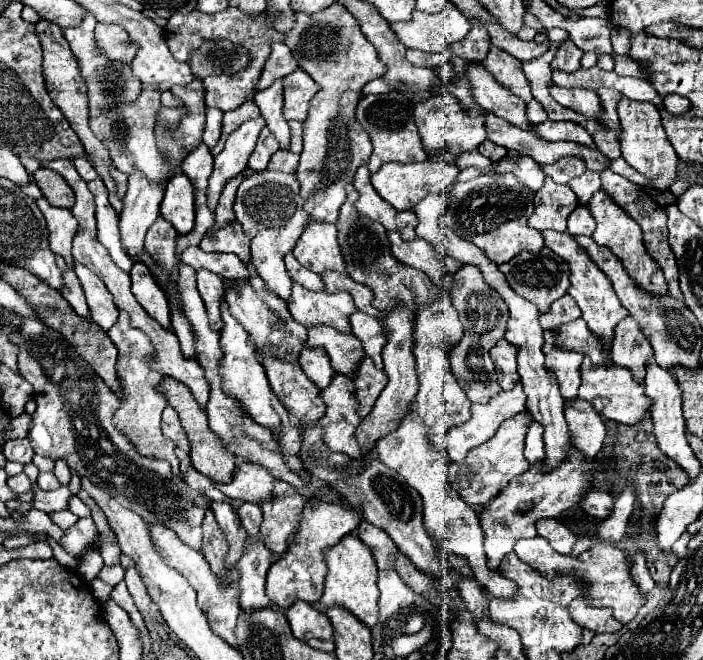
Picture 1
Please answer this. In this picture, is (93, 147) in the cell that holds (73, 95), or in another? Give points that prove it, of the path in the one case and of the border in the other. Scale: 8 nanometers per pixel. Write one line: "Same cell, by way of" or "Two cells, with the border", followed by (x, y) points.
Same cell, by way of (82, 121)

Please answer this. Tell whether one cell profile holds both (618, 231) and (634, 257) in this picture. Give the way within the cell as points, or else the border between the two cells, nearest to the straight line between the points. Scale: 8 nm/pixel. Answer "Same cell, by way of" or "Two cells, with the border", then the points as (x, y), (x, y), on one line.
Same cell, by way of (628, 247)

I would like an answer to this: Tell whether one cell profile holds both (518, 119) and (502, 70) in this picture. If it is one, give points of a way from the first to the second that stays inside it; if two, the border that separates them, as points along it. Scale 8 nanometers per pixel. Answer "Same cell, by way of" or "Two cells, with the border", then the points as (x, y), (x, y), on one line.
Two cells, with the border (483, 63), (483, 66), (488, 69), (490, 75), (493, 75), (494, 79), (502, 87), (507, 88), (511, 94), (523, 100), (526, 105)

